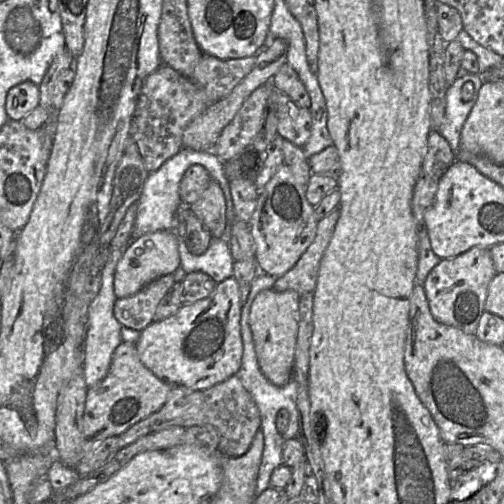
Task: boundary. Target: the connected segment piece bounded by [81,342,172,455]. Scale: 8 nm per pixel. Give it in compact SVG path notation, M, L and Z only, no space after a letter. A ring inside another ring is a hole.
M122 342L112 355L107 376L87 389L81 424L84 455L105 438L119 436L158 411L166 402L171 388L141 362L135 343Z

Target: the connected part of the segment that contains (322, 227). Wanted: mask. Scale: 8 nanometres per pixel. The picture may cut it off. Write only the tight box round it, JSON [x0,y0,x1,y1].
[273,208,339,295]

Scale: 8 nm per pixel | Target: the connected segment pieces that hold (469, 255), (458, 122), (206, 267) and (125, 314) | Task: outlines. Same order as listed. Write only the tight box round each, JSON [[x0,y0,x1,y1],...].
[[422,248,496,334],[438,74,483,154],[178,237,234,283],[114,274,175,331]]

